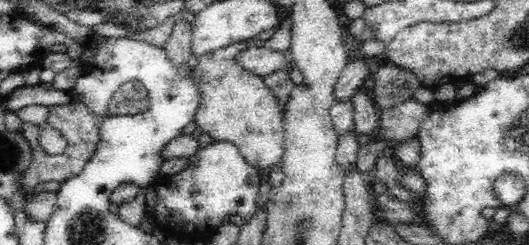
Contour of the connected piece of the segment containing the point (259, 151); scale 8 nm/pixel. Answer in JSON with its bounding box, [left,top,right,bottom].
[193,41,285,173]

